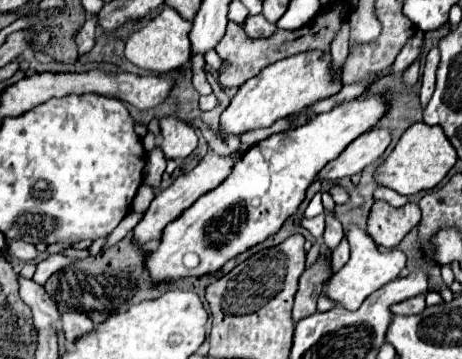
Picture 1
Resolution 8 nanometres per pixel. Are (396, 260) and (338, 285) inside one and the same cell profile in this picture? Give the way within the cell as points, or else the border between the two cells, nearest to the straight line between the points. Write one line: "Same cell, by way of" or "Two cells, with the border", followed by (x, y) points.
Same cell, by way of (367, 278)

